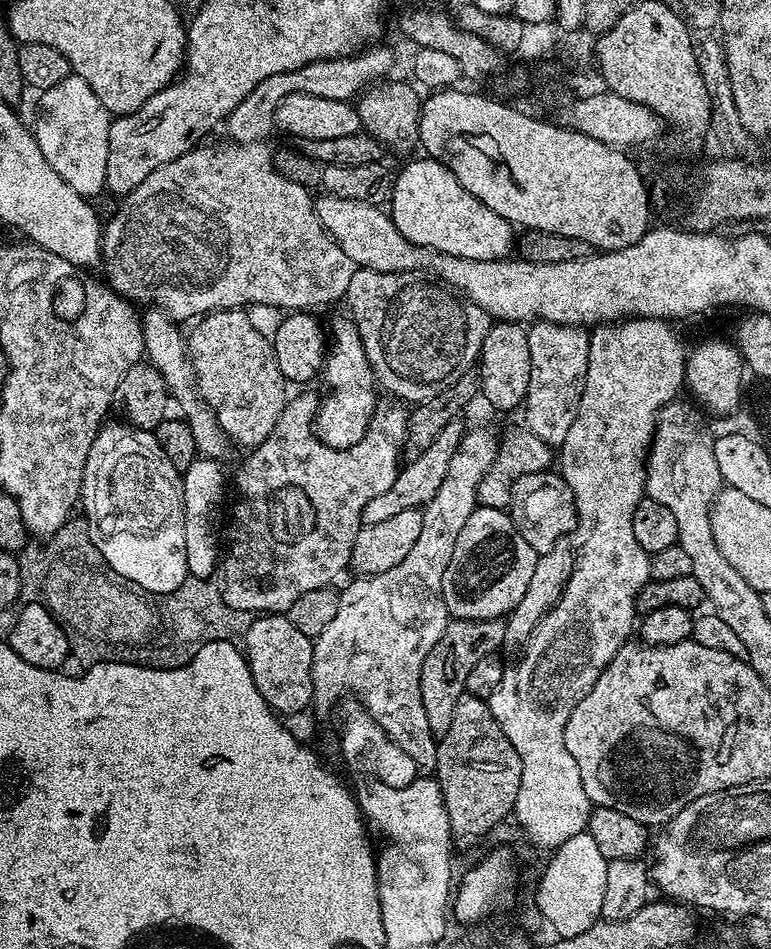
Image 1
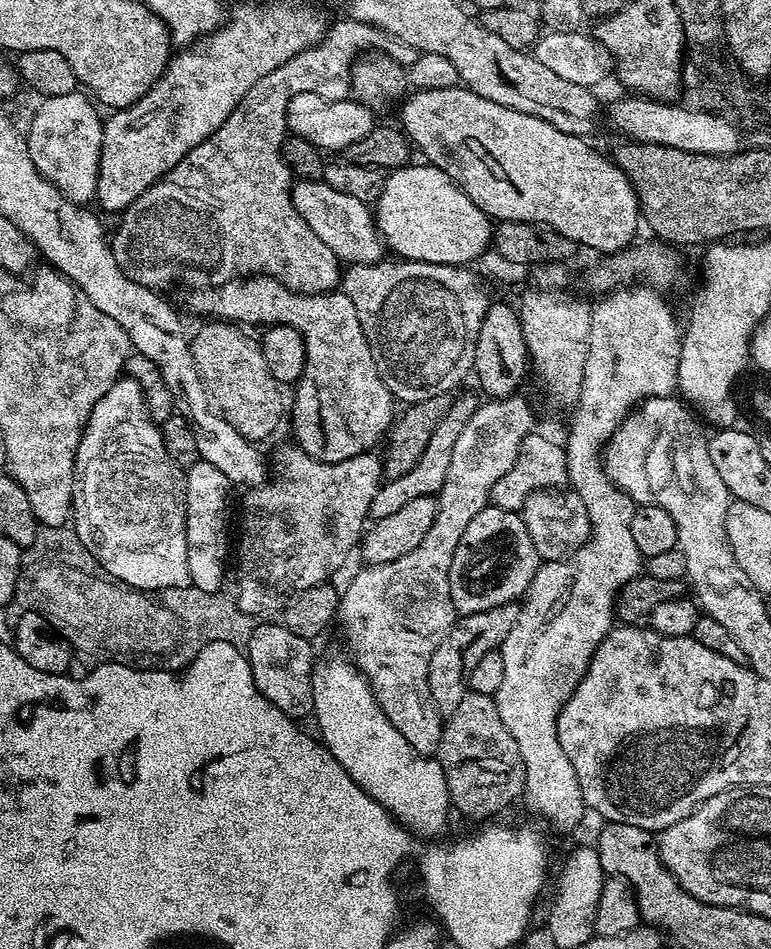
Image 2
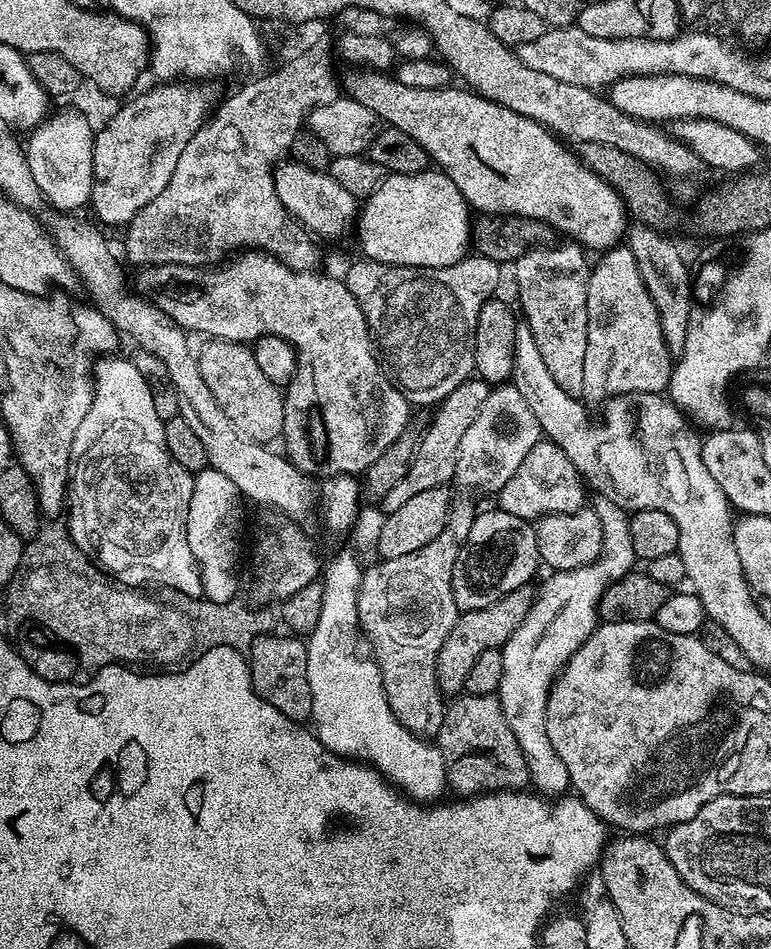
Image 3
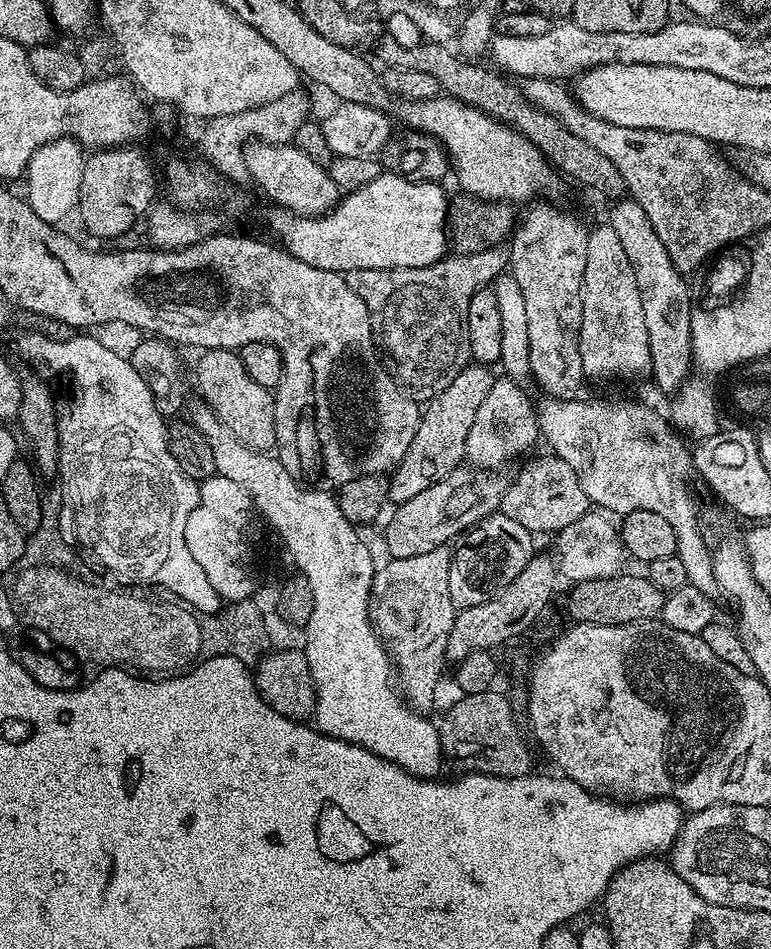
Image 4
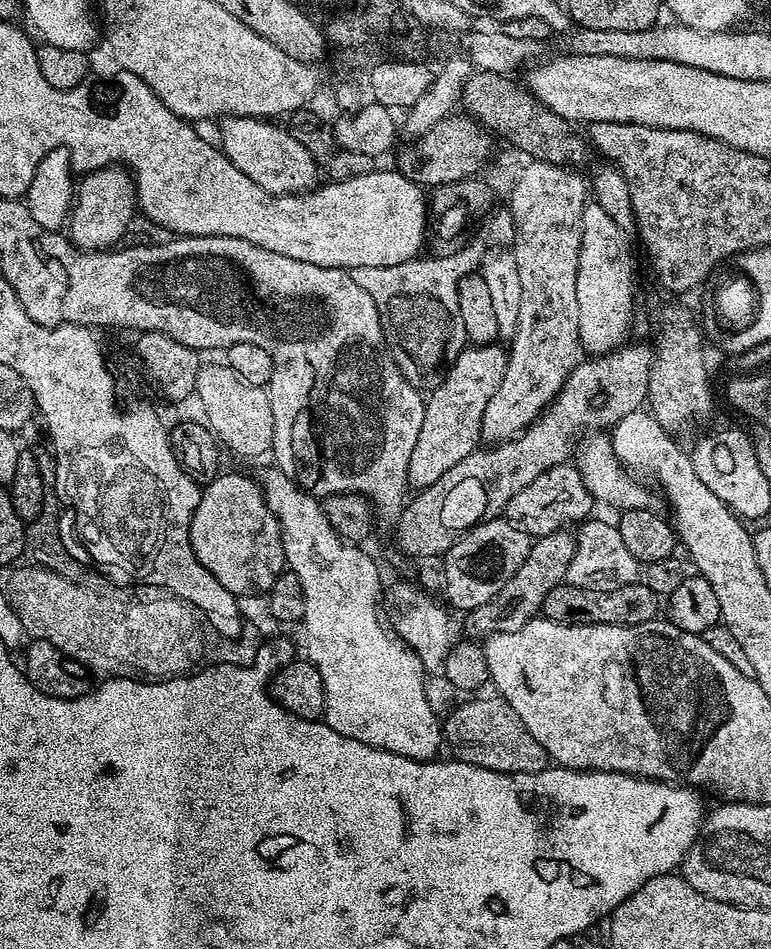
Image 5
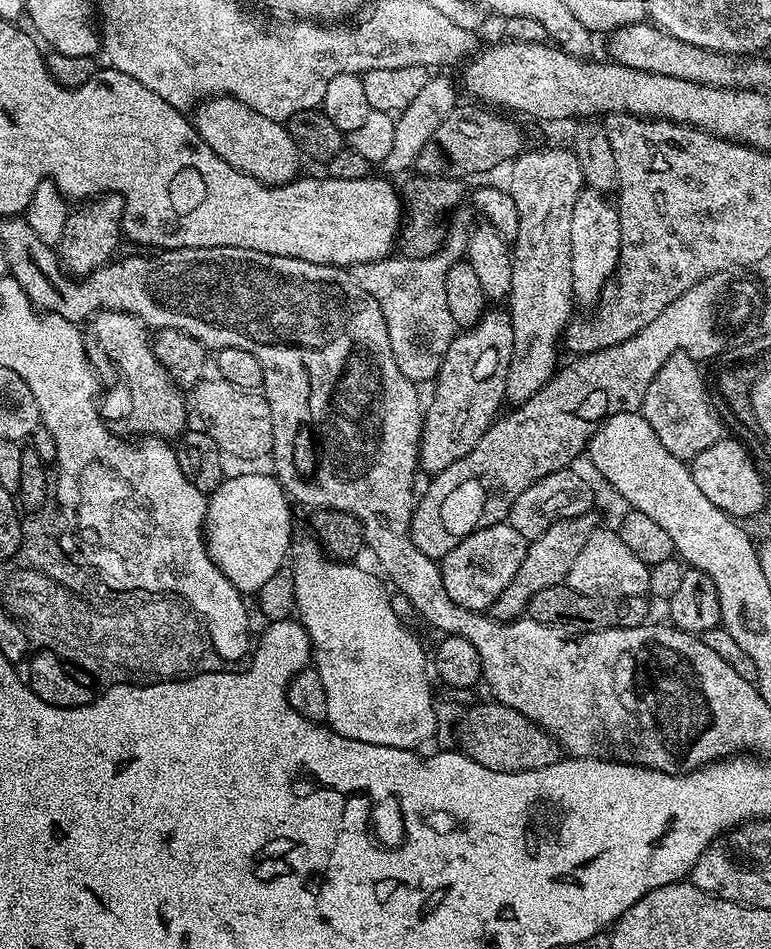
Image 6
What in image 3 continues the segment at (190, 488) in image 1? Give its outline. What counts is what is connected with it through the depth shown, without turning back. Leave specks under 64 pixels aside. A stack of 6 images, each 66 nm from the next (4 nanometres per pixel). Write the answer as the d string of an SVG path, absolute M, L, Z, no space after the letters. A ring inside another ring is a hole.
M211 466L193 475L194 490L190 494L190 510L186 514L186 542L190 542L190 552L200 571L202 584L217 603L235 601L236 595L236 559L240 556L240 531L244 528L244 507L246 501L241 496L238 486Z

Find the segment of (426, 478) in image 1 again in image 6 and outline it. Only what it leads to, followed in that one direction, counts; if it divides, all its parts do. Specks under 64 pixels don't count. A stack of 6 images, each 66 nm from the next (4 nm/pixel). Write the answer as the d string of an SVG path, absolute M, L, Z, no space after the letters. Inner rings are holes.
M485 311L484 317L450 342L446 358L434 381L432 401L427 401L424 424L420 427L419 467L435 474L454 466L458 458L470 454L497 419L500 403L505 403L507 370L514 354L514 326L507 311Z

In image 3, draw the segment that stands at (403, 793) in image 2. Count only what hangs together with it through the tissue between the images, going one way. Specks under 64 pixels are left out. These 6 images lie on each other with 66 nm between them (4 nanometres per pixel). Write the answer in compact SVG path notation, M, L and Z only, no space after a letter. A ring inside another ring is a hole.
M352 552L338 553L329 564L327 561L322 572L322 614L318 617L318 626L314 626L314 630L306 636L306 678L310 681L312 699L311 727L326 750L376 769L392 787L400 789L408 799L417 802L439 801L443 797L440 795L448 788L446 762L439 747L431 739L414 735L406 726L402 726L402 722L398 722L398 718L394 718L394 710L390 710L390 702L386 698L380 667L371 655L363 656L360 653L362 633L358 618L358 590L361 575L362 564L356 561Z

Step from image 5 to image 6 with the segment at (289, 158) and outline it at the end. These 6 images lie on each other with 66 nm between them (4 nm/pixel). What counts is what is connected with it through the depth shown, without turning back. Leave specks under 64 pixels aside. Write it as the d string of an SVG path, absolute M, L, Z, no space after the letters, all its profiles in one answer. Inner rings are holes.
M213 96L195 109L194 123L198 135L218 158L258 182L273 186L288 184L301 175L302 156L287 127L279 120L266 118L266 114L258 114L258 110L246 106L246 102L233 96Z

